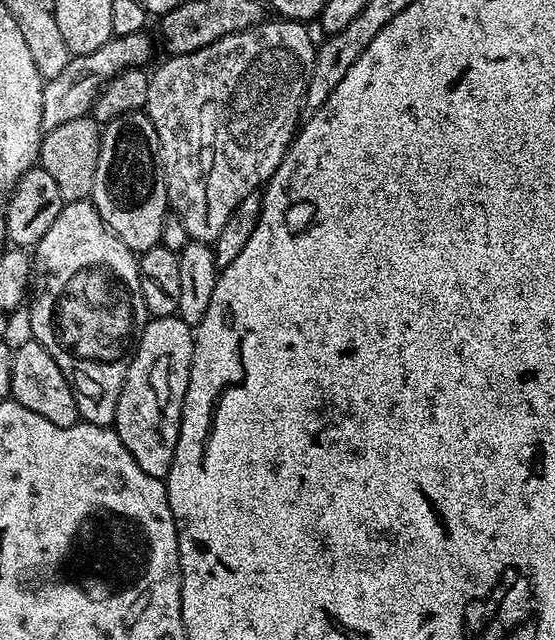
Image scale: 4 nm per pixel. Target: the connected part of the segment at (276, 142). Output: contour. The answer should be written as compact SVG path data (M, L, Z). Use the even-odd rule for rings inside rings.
M269 18L253 28L219 38L215 42L211 42L211 46L206 48L200 48L182 56L170 55L166 64L159 65L155 70L152 69L144 111L149 113L151 122L155 126L155 134L159 134L161 170L165 173L169 207L183 222L183 226L187 226L190 240L204 240L206 242L217 240L219 230L223 230L223 226L227 226L227 218L231 218L235 206L239 206L239 202L243 202L243 198L247 198L247 194L256 192L268 184L277 167L283 162L285 151L292 144L303 120L301 112L303 113L305 108L305 95L307 94L307 86L311 82L311 70L317 53L315 40L309 37L309 32L305 28L308 27L300 20Z

